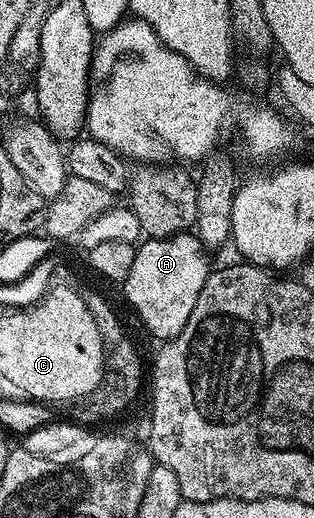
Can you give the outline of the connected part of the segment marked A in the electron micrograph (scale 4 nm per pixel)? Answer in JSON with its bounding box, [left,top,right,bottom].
[124,233,212,340]

